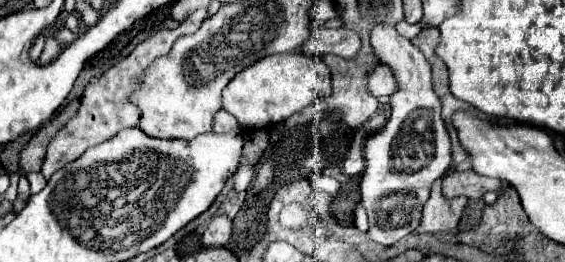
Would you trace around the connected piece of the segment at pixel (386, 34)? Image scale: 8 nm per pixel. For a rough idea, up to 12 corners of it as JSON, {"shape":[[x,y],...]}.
{"shape":[[381,23],[393,69],[387,125],[365,141],[361,205],[369,237],[417,229],[451,163],[431,65]]}

